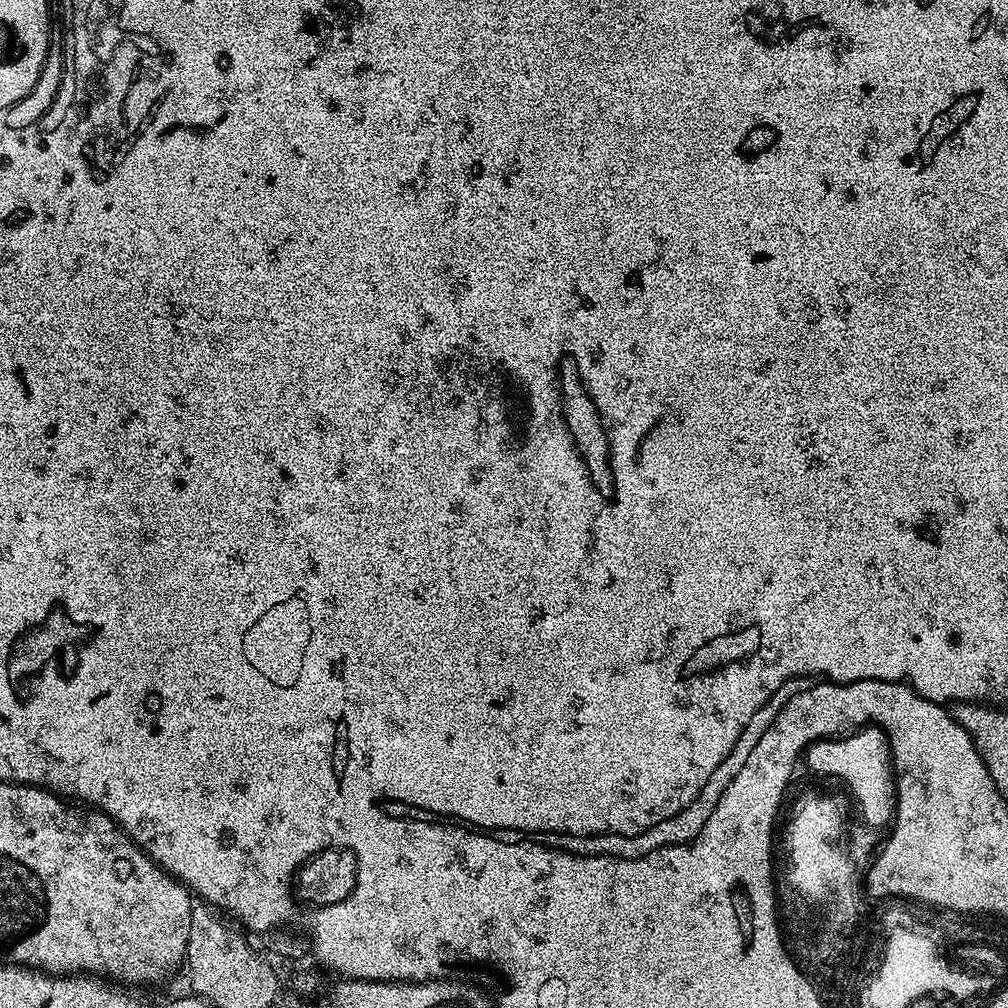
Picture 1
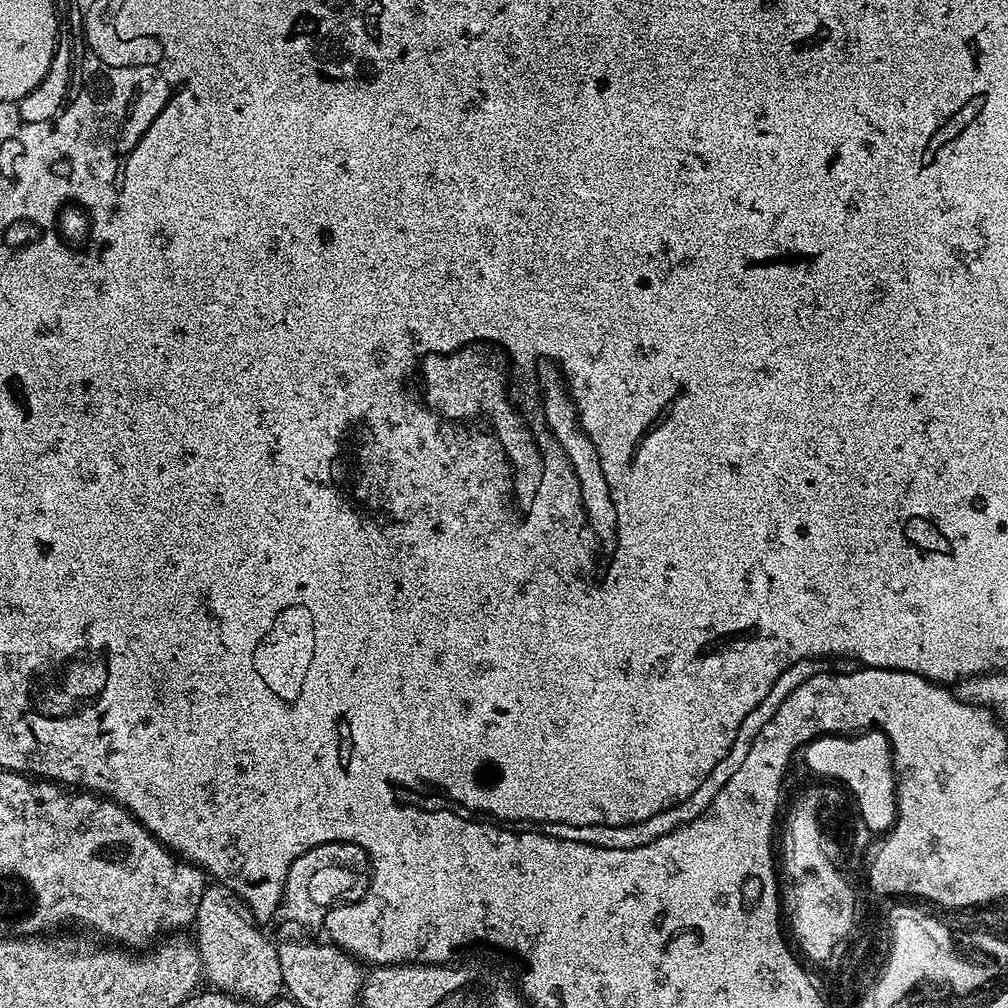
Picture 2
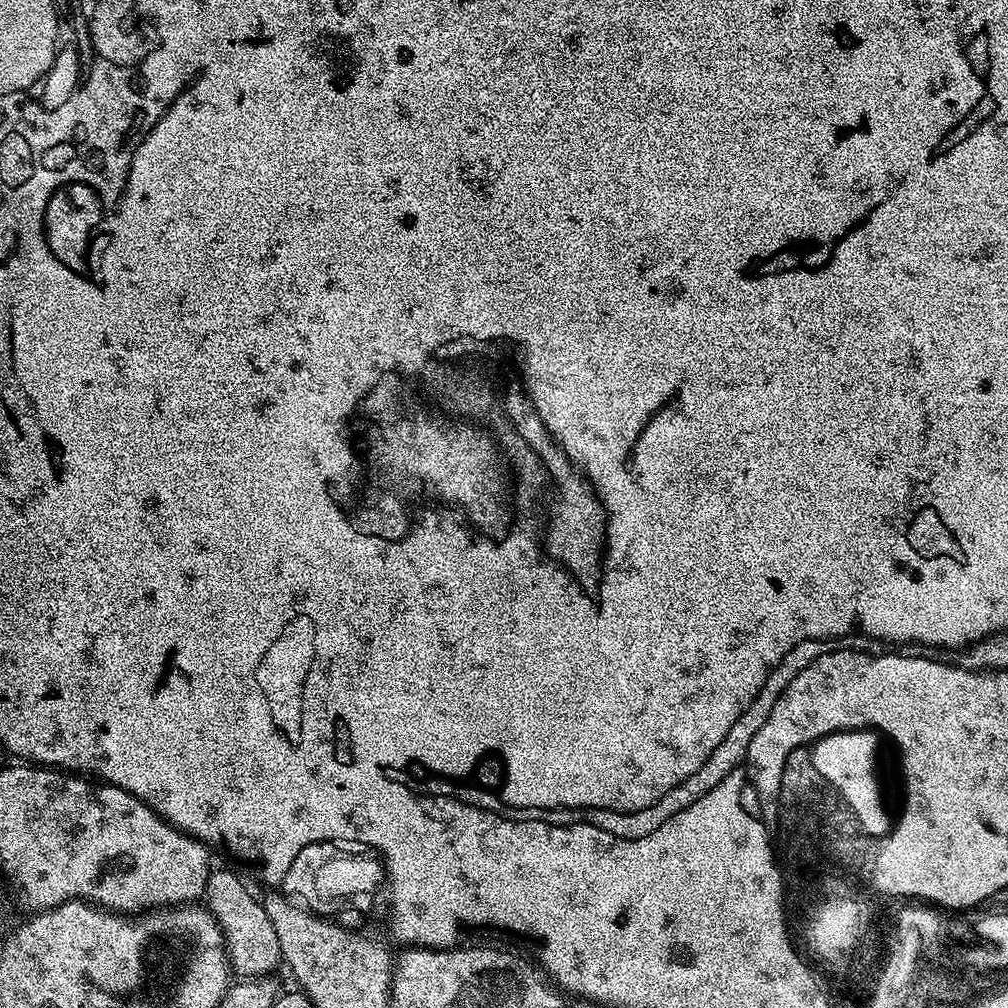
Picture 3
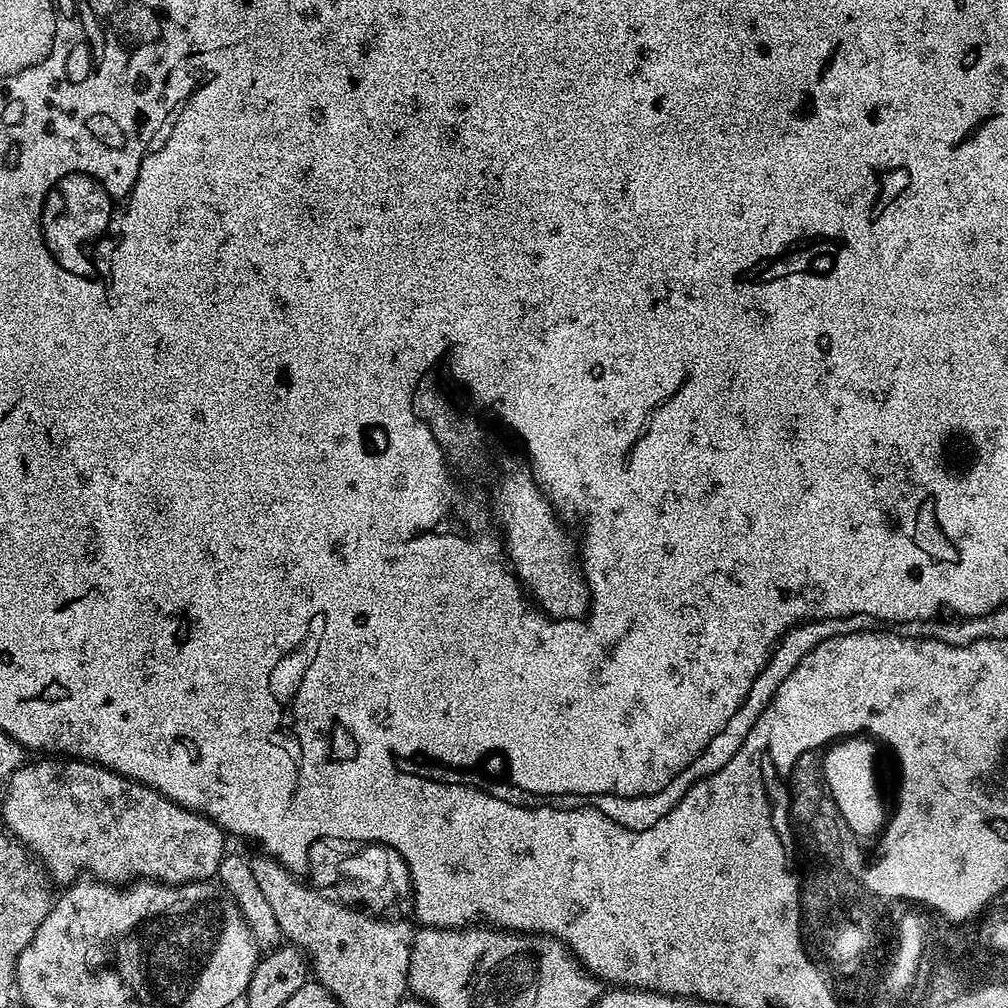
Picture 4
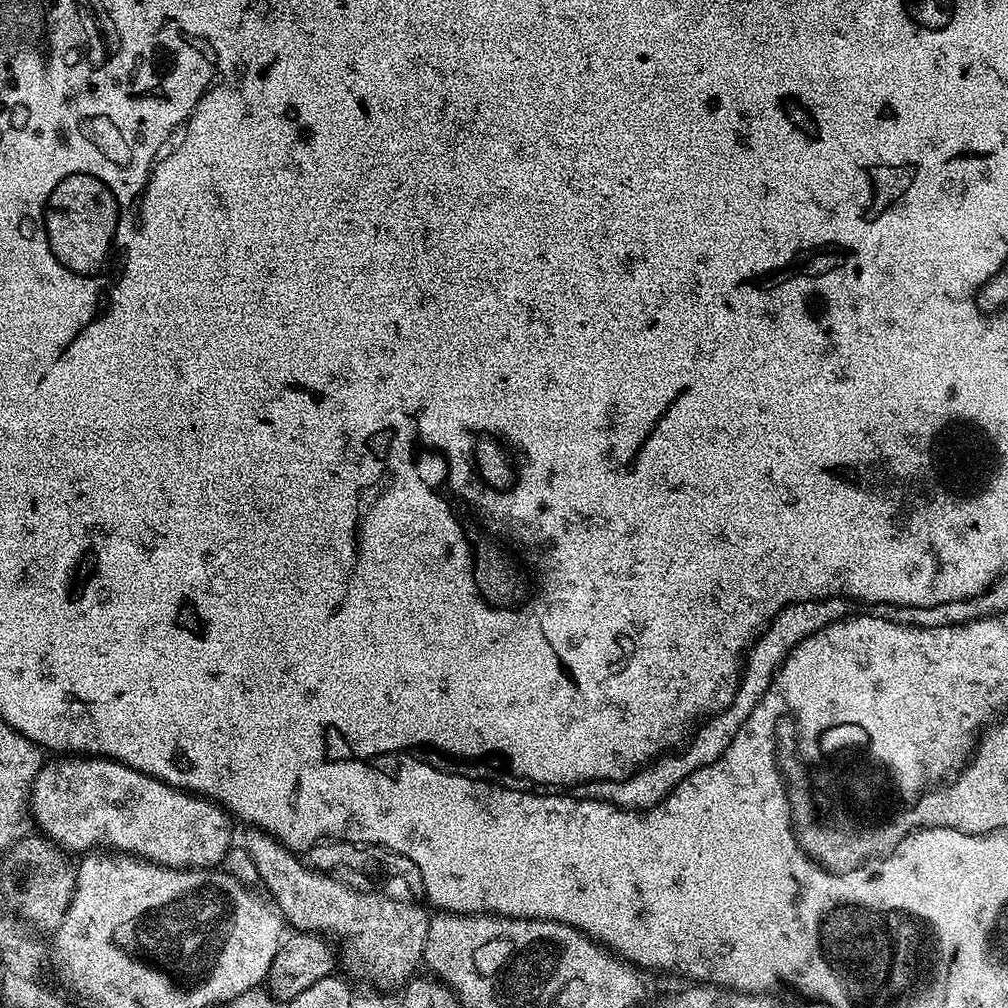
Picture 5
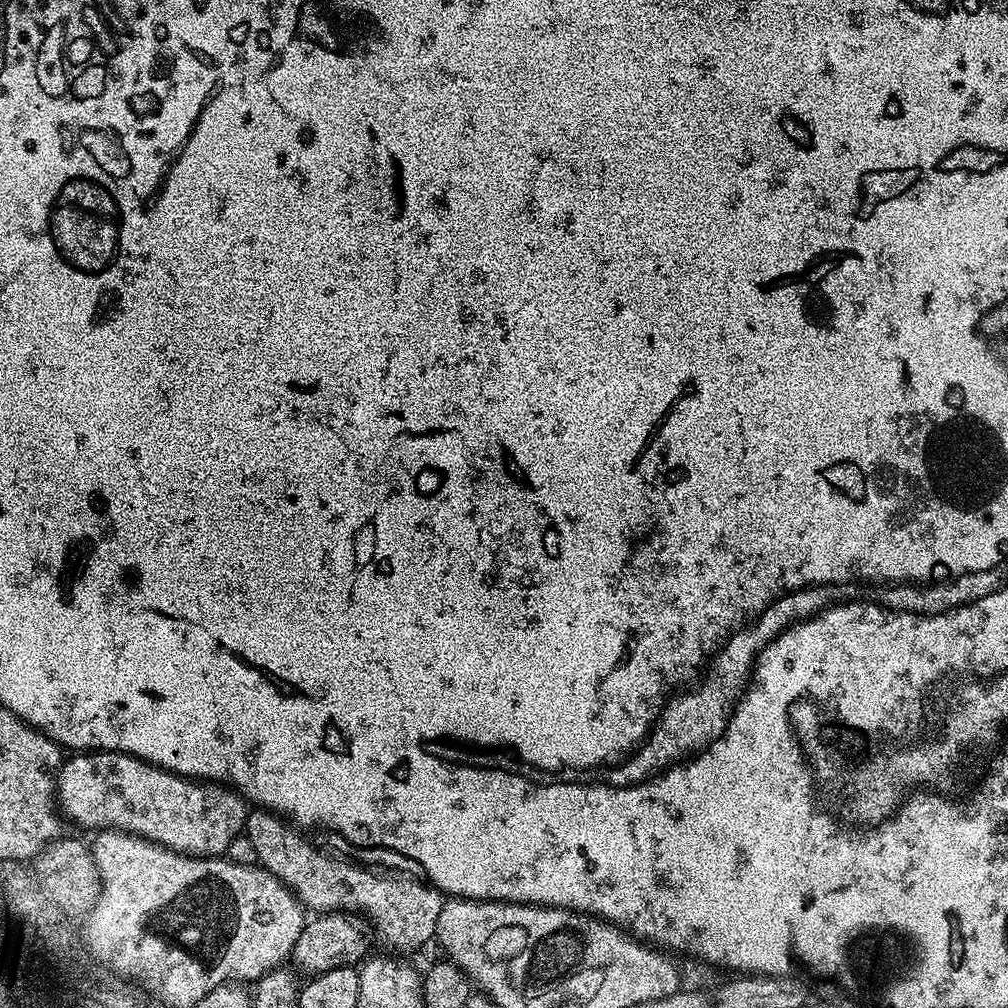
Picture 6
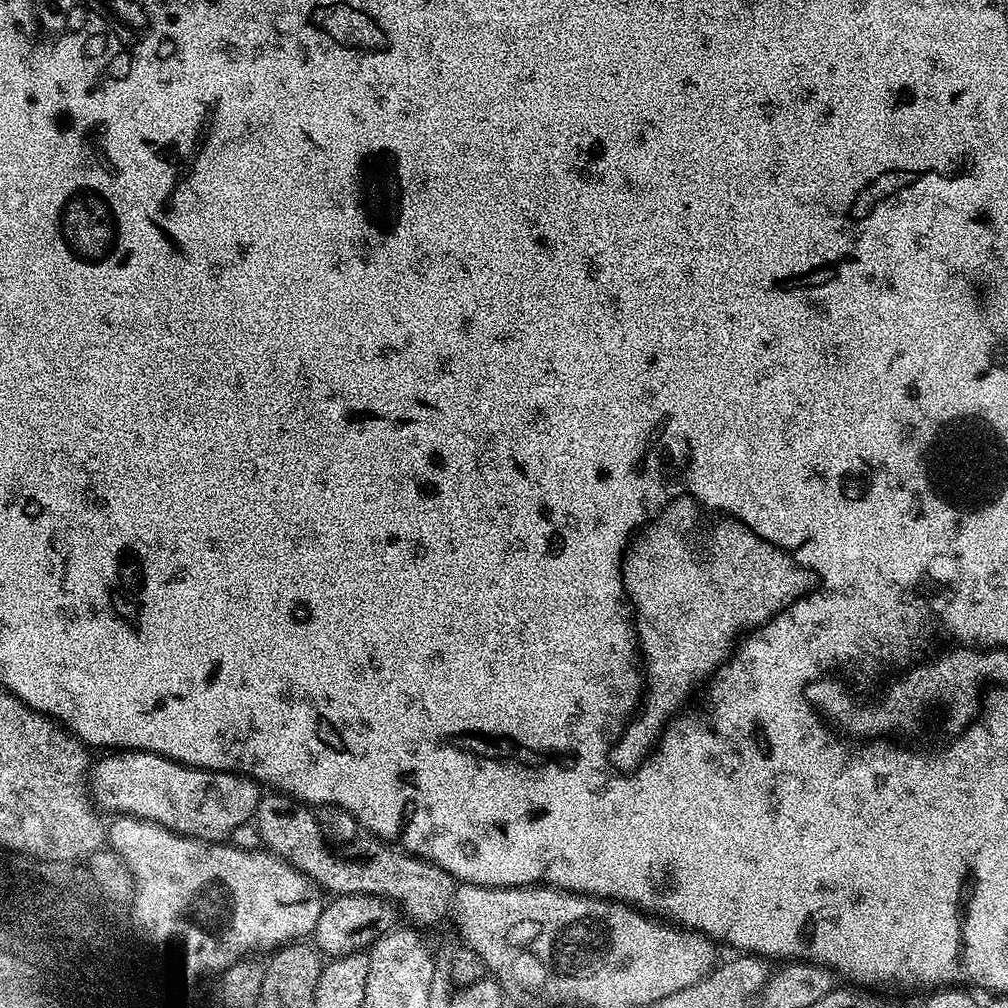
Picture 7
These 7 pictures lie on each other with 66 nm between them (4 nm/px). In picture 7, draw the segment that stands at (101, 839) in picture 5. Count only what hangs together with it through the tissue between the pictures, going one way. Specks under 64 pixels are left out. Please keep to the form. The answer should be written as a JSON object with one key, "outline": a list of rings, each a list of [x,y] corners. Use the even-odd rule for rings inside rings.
{"outline":[[[116,750],[113,756],[104,756],[90,768],[90,795],[97,807],[108,814],[127,814],[139,820],[161,824],[179,836],[192,836],[195,840],[224,842],[238,826],[249,823],[258,810],[262,795],[261,785],[249,776],[238,772],[212,772],[209,768],[191,768],[157,752],[134,752]]]}

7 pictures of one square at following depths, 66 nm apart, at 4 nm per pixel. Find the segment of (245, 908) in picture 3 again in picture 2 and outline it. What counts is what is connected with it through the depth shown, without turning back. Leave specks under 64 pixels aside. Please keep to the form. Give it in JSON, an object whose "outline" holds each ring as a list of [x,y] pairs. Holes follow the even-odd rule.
{"outline":[[[210,884],[204,889],[203,896],[199,900],[198,914],[195,916],[192,923],[192,930],[195,930],[196,936],[194,935],[194,943],[199,950],[200,963],[202,967],[202,974],[205,981],[211,983],[209,984],[215,991],[225,992],[229,996],[233,996],[236,999],[243,1000],[254,1000],[260,1006],[267,1005],[268,1002],[277,999],[283,993],[284,979],[282,978],[282,966],[279,965],[278,961],[278,946],[275,943],[271,943],[269,938],[258,928],[252,920],[251,917],[238,905],[237,899],[232,896],[230,892],[223,885]]]}

